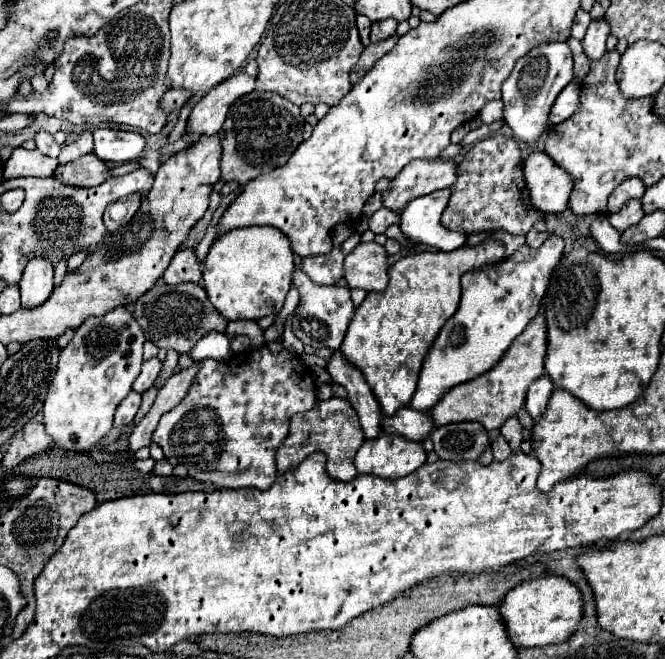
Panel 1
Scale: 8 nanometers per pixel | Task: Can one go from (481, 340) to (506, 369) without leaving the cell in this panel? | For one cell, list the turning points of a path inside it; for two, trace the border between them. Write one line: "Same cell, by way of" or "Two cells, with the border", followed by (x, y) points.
Two cells, with the border (466, 383), (491, 371), (492, 367), (495, 367), (496, 363), (499, 363), (503, 356), (507, 354), (512, 343), (519, 338), (524, 329)

